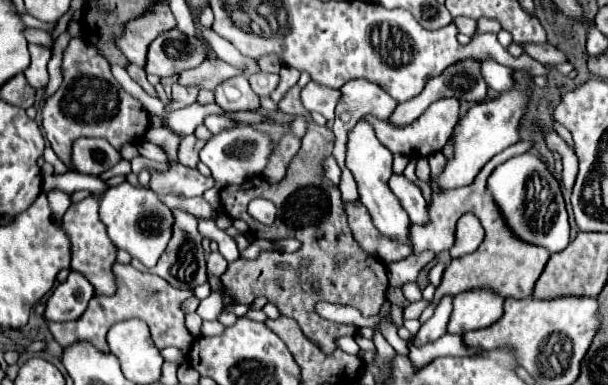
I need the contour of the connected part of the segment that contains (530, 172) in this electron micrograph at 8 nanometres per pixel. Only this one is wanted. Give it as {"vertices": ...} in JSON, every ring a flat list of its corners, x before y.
{"vertices":[[526,152,500,164,490,174,486,188,492,194,500,216,506,220,506,226,518,240,526,244,542,246,550,252,560,252,568,246,570,224,568,224,568,214,560,186,536,154]]}

